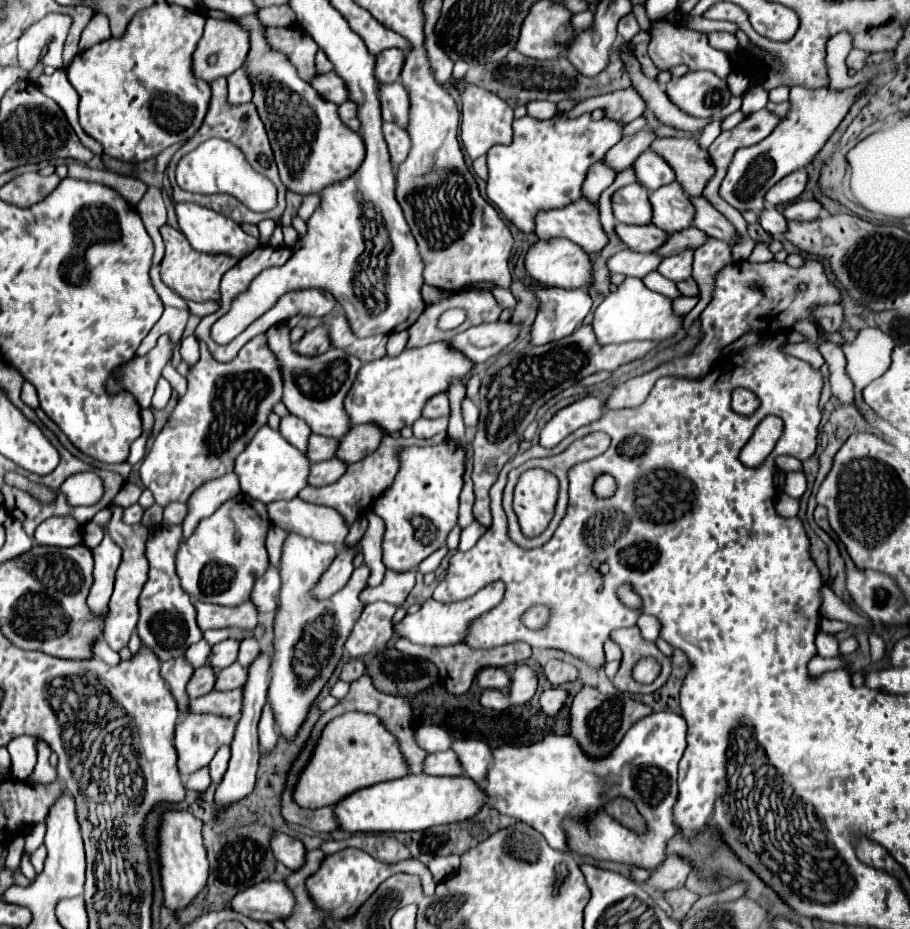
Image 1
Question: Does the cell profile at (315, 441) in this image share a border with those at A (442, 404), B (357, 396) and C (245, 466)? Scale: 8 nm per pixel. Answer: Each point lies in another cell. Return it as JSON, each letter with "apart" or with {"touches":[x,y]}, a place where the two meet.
{"A":"apart","B":"apart","C":{"touches":[308,458]}}

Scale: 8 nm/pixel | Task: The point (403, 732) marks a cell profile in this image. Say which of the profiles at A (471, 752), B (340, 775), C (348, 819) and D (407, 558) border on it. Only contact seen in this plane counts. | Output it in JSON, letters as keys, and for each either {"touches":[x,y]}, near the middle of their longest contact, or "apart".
{"A":"apart","B":{"touches":[383,726]},"C":{"touches":[416,774]},"D":"apart"}

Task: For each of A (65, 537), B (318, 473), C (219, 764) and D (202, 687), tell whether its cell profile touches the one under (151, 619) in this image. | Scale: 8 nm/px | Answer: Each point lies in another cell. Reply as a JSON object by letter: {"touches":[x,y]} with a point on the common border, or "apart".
{"A":"apart","B":"apart","C":"apart","D":"apart"}

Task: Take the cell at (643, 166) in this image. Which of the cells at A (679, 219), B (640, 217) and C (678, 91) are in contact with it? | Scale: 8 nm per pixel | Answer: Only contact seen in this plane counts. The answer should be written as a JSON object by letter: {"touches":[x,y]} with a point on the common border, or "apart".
{"A":{"touches":[663,186]},"B":{"touches":[643,186]},"C":"apart"}

